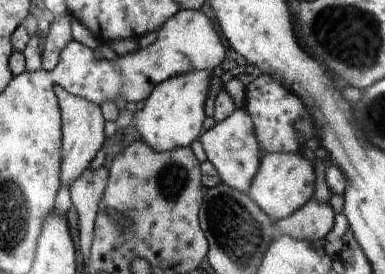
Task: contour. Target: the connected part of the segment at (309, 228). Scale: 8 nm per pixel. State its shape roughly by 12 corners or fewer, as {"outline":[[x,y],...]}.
{"outline":[[312,198],[275,222],[293,239],[325,240],[335,225],[331,203]]}

